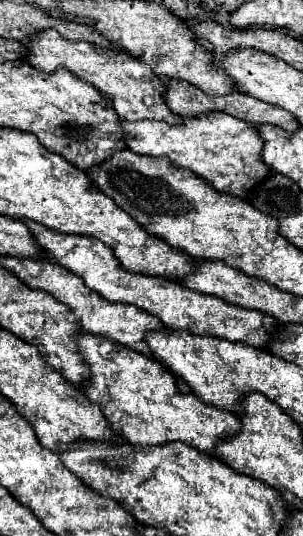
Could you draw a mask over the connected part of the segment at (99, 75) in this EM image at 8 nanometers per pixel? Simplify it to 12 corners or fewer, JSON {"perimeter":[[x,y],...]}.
{"perimeter":[[56,30],[26,40],[44,72],[68,68],[124,120],[178,124],[164,82],[134,56]]}

